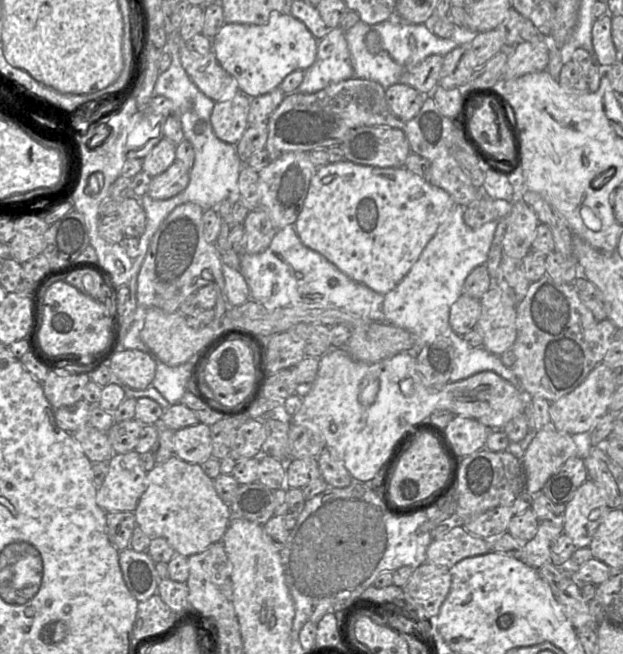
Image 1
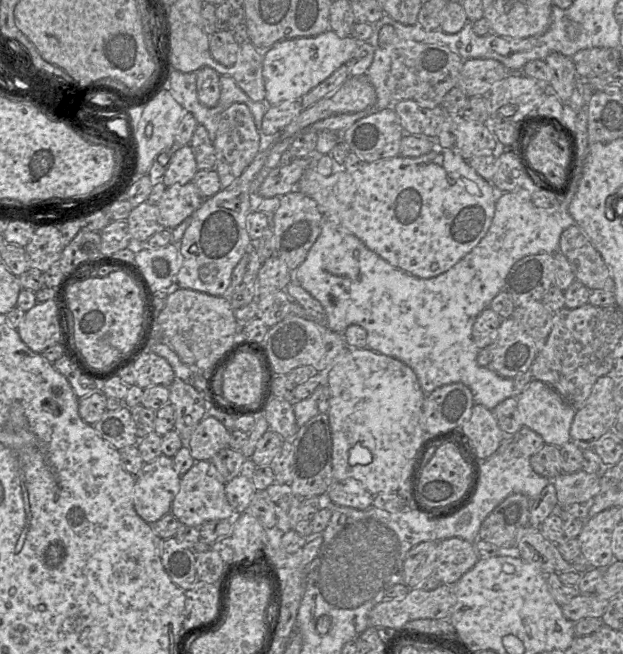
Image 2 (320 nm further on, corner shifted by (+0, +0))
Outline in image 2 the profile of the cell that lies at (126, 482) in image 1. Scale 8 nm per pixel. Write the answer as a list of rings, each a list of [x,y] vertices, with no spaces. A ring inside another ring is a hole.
[[[162,454],[155,460],[144,463],[135,478],[133,504],[136,513],[145,522],[154,523],[171,512],[181,480],[172,457]]]

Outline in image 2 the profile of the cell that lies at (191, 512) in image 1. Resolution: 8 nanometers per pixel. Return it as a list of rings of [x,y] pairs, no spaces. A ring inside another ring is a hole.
[[[209,460],[196,461],[181,476],[179,491],[176,494],[171,513],[184,525],[200,527],[204,523],[219,519],[234,519],[237,513],[230,505],[225,492],[225,482],[218,477]]]

